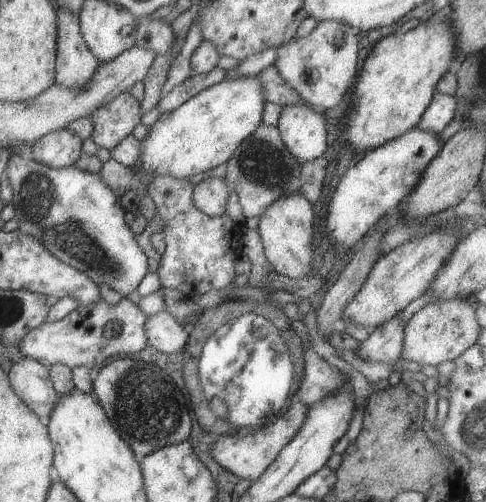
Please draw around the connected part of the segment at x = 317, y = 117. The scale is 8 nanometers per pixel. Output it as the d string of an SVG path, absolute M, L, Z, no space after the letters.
M295 103L281 107L276 127L287 150L303 164L321 157L327 148L325 124L322 110Z

